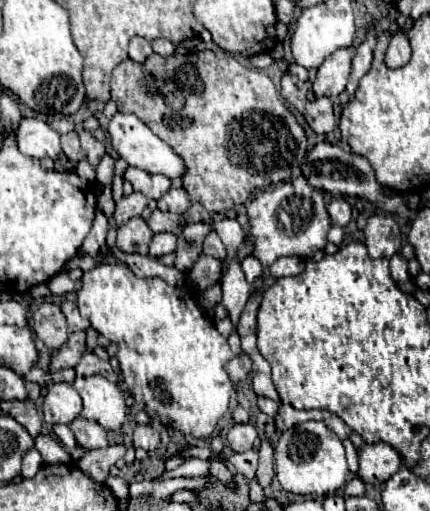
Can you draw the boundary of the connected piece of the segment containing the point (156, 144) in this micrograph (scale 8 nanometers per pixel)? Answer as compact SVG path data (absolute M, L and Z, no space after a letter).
M116 114L112 120L110 120L110 126L108 126L108 132L110 132L110 140L112 140L112 146L114 150L134 168L140 168L140 170L146 170L148 174L164 174L168 178L182 178L186 174L186 166L182 162L182 158L162 140L158 138L138 116L134 114Z

